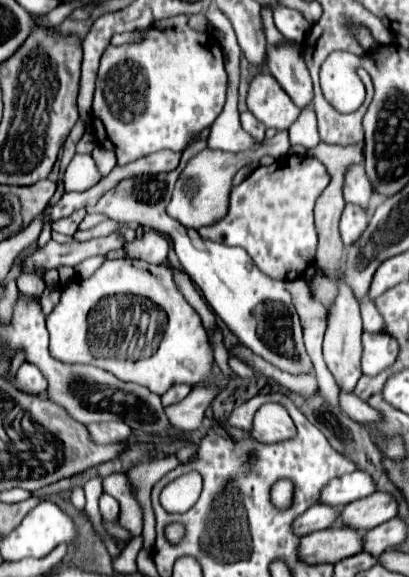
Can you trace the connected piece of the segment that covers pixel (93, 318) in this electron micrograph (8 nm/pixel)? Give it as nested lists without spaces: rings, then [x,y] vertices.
[[[118,259],[102,263],[92,277],[72,281],[60,303],[46,317],[50,333],[52,357],[68,363],[90,363],[108,369],[122,381],[138,383],[162,395],[172,385],[186,383],[190,387],[206,381],[212,375],[212,347],[200,315],[188,305],[172,279],[172,265],[150,265],[138,259]]]

